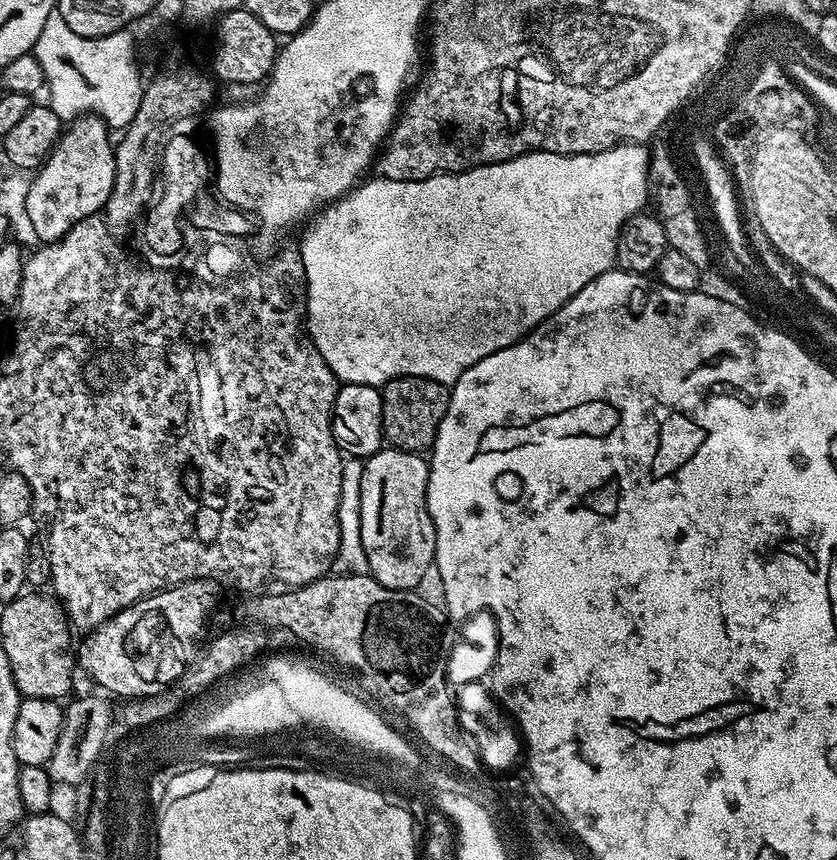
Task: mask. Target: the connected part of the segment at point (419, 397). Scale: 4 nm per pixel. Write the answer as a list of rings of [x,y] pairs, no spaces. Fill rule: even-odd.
[[[400,376],[397,380],[383,385],[380,397],[385,441],[391,447],[401,448],[403,452],[427,453],[448,409],[449,391],[447,384],[417,376]]]

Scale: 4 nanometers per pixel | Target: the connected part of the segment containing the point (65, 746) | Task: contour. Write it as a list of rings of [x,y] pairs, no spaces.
[[[96,695],[100,696],[80,696],[77,700],[67,701],[62,730],[58,734],[58,746],[54,746],[54,754],[46,765],[53,785],[83,785],[101,759],[100,751],[104,748],[104,739],[112,728],[112,722],[114,726],[114,710],[112,714],[113,701],[107,695]]]

